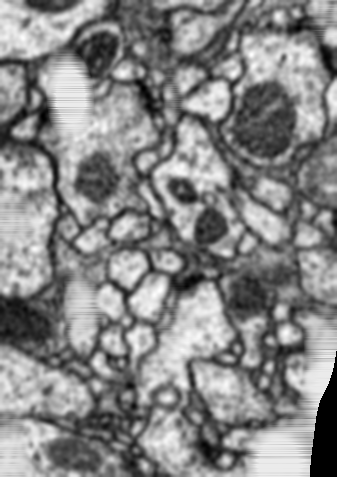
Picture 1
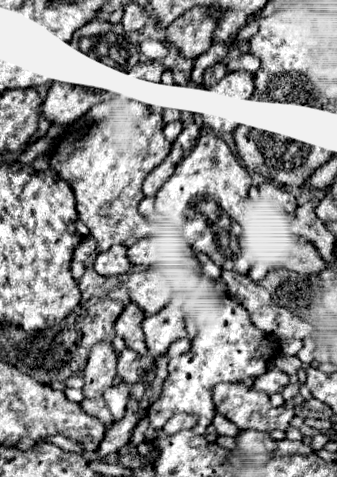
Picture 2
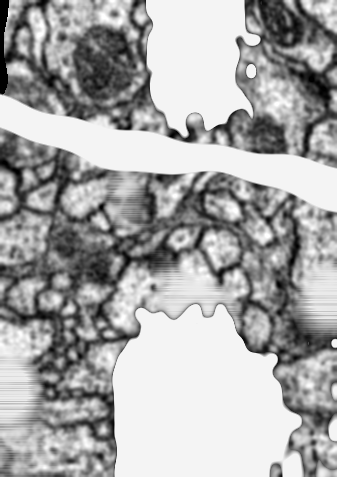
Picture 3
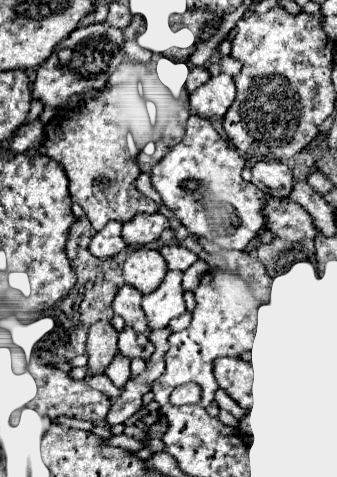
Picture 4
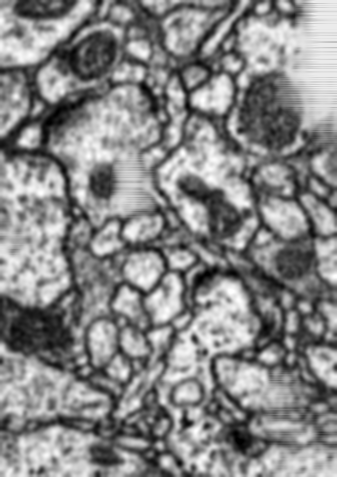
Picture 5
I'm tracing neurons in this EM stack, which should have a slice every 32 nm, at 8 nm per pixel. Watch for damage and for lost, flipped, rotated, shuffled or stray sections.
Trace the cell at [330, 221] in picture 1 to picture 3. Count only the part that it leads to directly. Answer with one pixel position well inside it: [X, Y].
[28, 181]

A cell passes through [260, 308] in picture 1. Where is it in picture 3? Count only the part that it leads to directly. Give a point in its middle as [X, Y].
[95, 277]

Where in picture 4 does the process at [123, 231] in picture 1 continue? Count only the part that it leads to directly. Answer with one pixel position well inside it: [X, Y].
[145, 228]

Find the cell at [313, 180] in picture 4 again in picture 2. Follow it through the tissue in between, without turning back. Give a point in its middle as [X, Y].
[327, 211]

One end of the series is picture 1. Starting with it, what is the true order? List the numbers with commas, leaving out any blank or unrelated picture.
1, 3, 5, 4, 2

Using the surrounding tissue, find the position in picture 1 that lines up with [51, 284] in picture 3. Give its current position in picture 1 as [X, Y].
[292, 318]

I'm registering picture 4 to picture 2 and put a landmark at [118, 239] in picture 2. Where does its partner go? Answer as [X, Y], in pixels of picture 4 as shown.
[113, 217]

